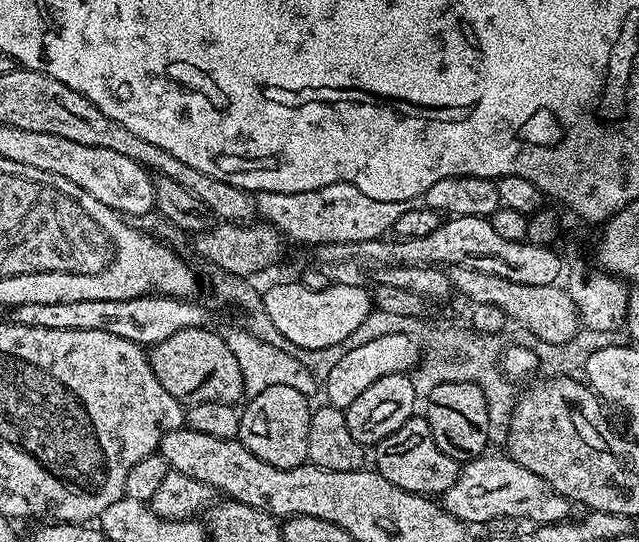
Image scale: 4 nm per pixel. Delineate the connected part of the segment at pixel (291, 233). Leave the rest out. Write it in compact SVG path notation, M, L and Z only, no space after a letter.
M339 182L315 189L314 192L278 193L258 192L255 195L256 213L263 220L282 231L292 241L310 246L326 243L358 243L381 239L404 212L424 206L420 197L404 201L382 201L370 199L352 184Z

